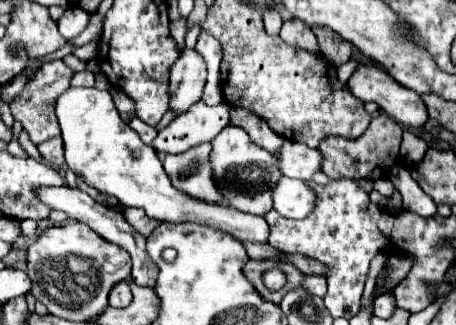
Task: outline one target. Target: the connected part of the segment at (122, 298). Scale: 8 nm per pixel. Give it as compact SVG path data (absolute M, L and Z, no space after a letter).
M121 281L117 283L111 293L109 293L109 305L117 307L117 309L123 309L127 307L131 301L131 289L129 289L129 283L127 281Z

